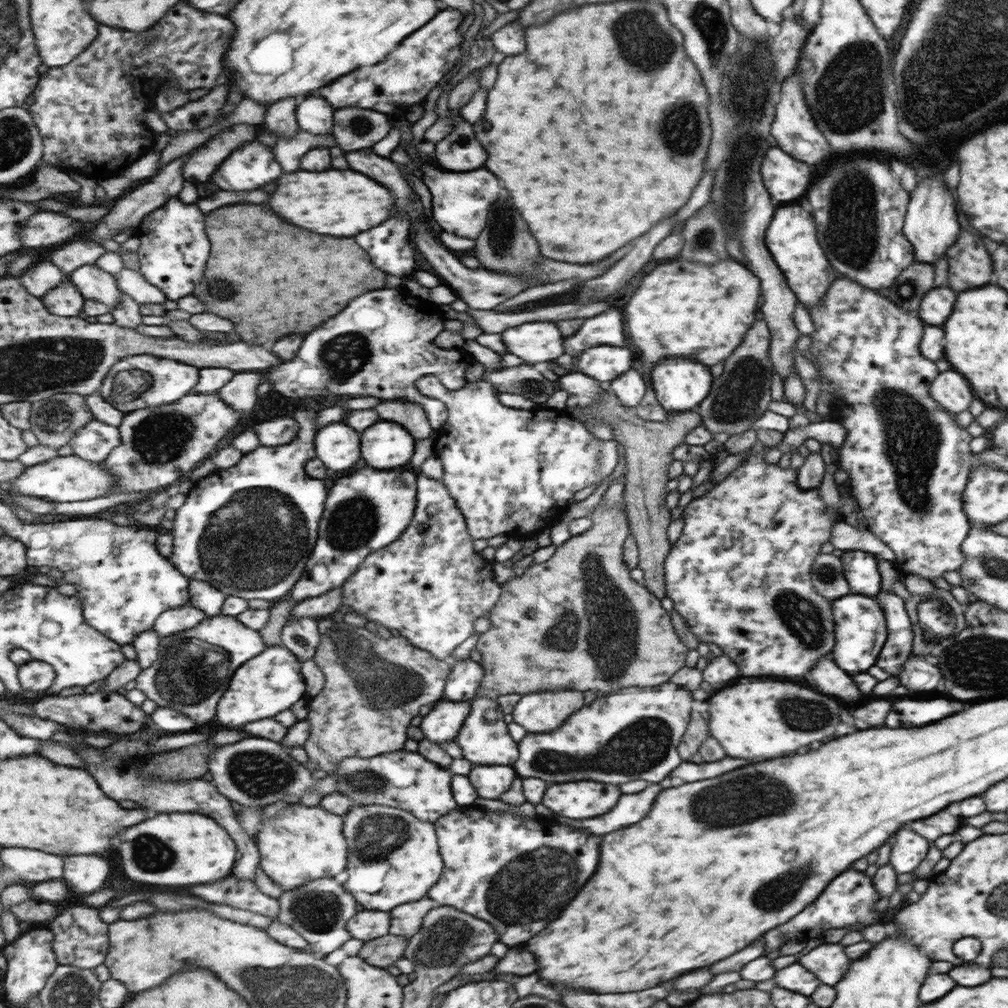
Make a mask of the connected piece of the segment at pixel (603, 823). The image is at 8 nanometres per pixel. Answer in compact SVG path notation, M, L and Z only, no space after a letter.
M649 784L645 790L641 790L637 794L621 794L617 804L611 808L611 814L607 812L607 814L587 818L587 820L569 820L569 818L559 818L559 820L567 820L567 824L571 824L571 828L579 826L579 828L587 828L587 832L607 834L607 832L613 832L613 830L639 822L651 808L651 802L655 800L655 794L659 790L661 790L659 784Z

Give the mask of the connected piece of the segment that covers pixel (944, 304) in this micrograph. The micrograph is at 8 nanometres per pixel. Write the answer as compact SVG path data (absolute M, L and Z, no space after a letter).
M931 288L931 292L922 296L918 306L919 316L928 325L939 326L951 314L955 294L949 288Z

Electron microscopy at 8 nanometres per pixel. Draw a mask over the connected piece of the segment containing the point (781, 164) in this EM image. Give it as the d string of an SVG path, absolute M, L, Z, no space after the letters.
M768 148L762 160L760 165L762 183L769 192L773 206L779 202L793 200L807 190L813 178L811 174L813 170L807 164L801 164L785 156L779 148Z

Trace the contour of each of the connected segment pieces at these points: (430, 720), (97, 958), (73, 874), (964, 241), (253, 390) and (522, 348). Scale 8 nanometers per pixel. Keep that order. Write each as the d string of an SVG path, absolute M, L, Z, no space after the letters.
M447 699L439 701L421 724L425 738L439 744L455 740L471 710L472 702L469 701L459 702Z
M71 903L48 927L55 935L53 950L59 965L95 970L106 962L111 948L108 935L110 925L103 922L100 908Z
M79 854L79 856L63 856L65 860L65 880L83 894L93 894L105 886L112 866L99 856Z
M967 230L959 232L957 242L945 252L945 258L949 266L947 284L957 292L983 286L991 280L991 260L983 248L983 242Z
M238 371L217 393L235 410L241 414L253 411L253 406L260 400L258 393L259 386L266 382L266 376L263 373L255 371Z
M527 322L517 328L509 328L503 334L511 354L521 356L527 364L553 360L563 354L563 338L553 322Z

